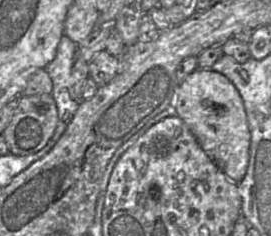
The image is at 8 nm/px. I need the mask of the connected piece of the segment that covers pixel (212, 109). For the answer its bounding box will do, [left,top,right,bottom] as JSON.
[175,69,250,183]

